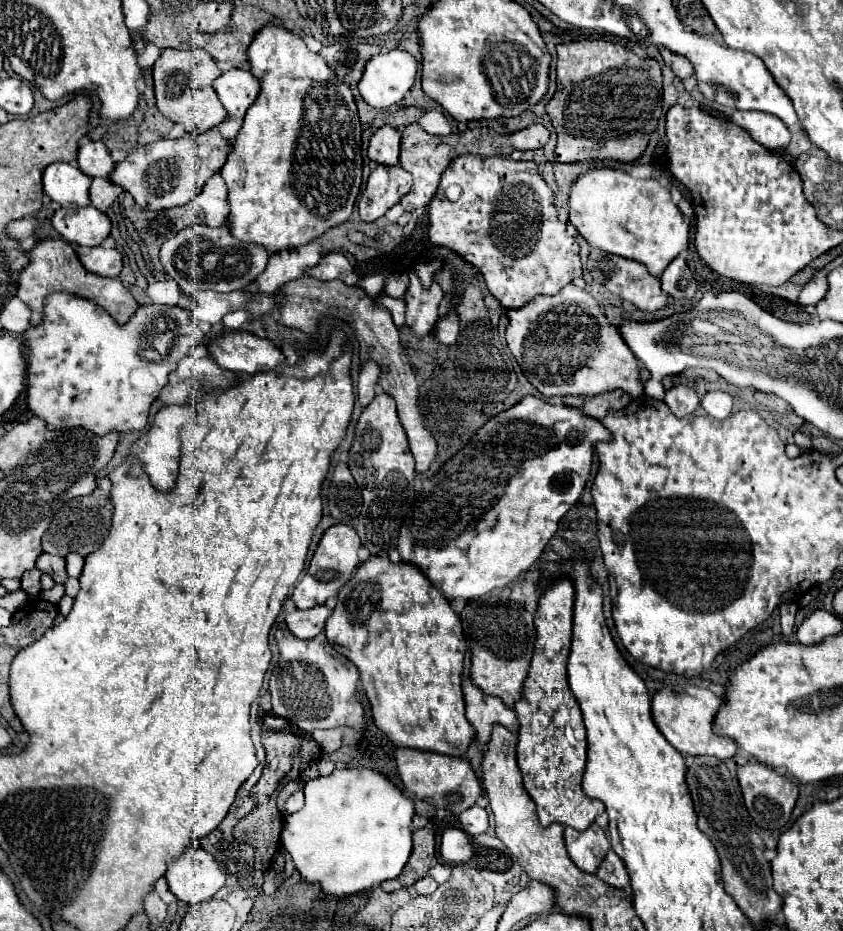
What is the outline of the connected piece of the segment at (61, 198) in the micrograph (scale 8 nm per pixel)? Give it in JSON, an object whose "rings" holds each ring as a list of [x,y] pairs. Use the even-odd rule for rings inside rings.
{"rings":[[[55,162],[43,172],[45,194],[59,206],[87,206],[91,178],[71,162]]]}

